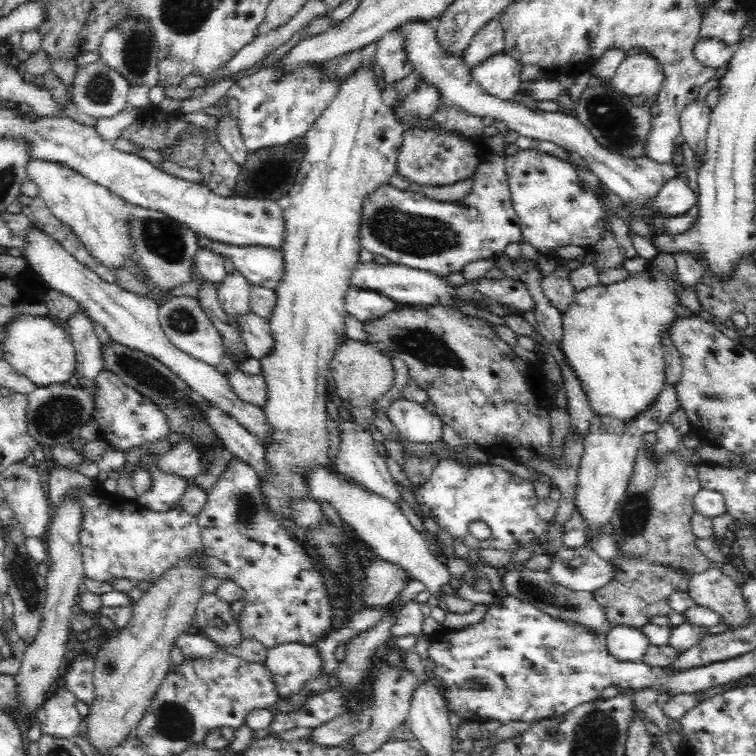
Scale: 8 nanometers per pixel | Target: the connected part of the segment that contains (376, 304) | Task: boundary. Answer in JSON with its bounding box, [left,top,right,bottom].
[344,288,404,323]

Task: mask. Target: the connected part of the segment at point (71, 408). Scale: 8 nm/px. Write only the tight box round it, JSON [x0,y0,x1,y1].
[26,385,93,452]

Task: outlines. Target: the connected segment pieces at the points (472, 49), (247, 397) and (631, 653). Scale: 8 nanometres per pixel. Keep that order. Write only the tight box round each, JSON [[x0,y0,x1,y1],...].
[[464,19,505,66],[229,372,270,406],[604,626,648,662]]

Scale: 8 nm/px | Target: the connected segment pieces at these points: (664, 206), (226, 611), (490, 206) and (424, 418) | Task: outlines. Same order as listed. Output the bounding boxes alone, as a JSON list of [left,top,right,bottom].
[[655,176,698,216],[194,593,242,648],[361,154,520,277],[387,399,443,444]]

